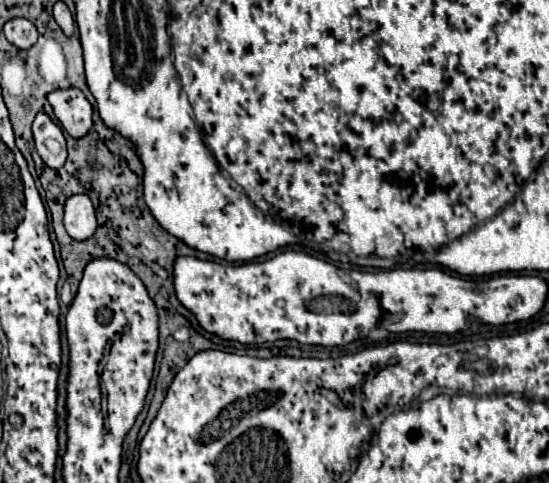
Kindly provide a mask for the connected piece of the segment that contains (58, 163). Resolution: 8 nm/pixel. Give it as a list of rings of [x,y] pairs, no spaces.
[[[38,114],[32,124],[34,146],[48,168],[62,168],[66,162],[66,140],[58,124],[46,114]]]

